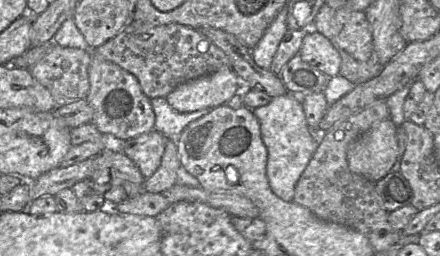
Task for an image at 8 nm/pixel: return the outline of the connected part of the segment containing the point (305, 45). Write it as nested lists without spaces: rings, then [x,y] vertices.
[[[308,30],[299,51],[300,58],[327,77],[339,75],[341,56],[332,43],[316,30]]]

